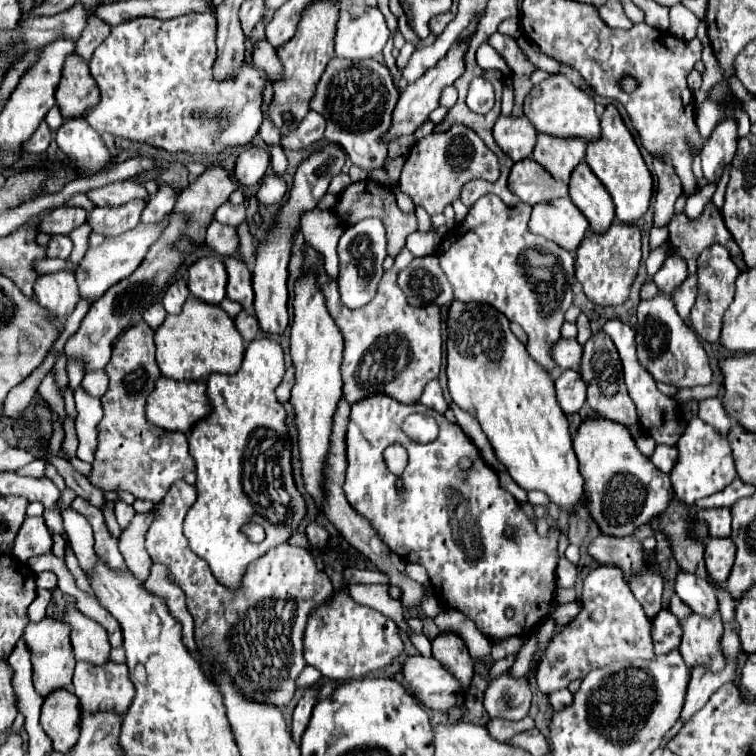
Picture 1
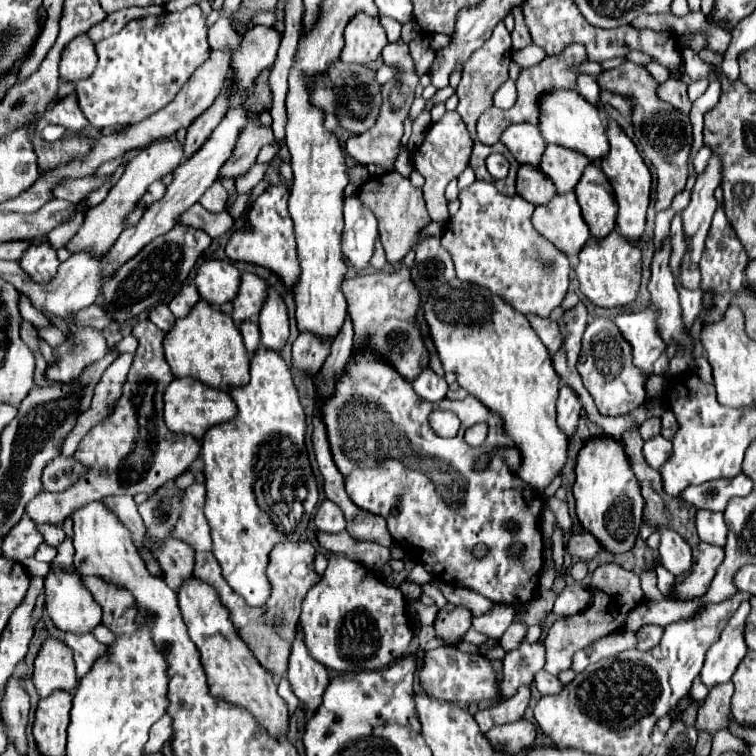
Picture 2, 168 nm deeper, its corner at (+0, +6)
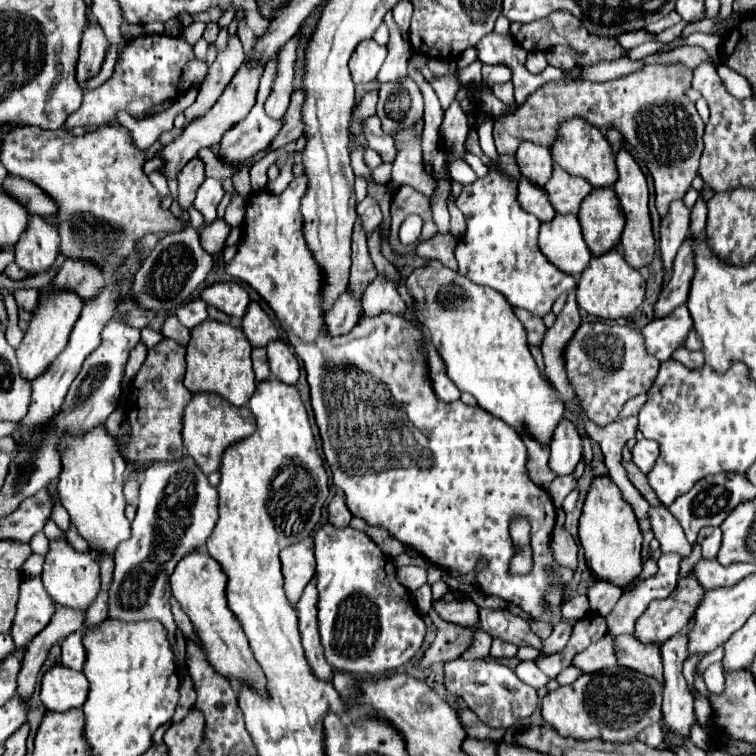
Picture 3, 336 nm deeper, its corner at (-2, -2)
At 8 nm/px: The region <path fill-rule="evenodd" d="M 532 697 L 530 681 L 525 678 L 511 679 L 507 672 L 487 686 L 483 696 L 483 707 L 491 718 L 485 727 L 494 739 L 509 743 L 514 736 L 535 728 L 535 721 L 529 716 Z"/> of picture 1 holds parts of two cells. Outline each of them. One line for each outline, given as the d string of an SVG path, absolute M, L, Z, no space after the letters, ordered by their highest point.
M505 672L487 686L483 707L491 719L517 722L529 716L532 697L529 680L511 679Z
M526 716L526 718L522 718L522 720L517 722L490 718L489 723L485 727L494 736L494 739L502 743L509 743L514 736L518 736L518 734L524 733L524 731L533 730L535 728L535 721L530 716Z

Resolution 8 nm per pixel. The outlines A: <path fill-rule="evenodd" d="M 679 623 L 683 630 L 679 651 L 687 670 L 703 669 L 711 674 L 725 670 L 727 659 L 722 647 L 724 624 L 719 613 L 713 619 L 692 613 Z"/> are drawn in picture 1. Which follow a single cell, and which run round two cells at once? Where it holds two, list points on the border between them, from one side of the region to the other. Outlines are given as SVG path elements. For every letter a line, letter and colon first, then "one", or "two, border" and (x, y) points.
A: one

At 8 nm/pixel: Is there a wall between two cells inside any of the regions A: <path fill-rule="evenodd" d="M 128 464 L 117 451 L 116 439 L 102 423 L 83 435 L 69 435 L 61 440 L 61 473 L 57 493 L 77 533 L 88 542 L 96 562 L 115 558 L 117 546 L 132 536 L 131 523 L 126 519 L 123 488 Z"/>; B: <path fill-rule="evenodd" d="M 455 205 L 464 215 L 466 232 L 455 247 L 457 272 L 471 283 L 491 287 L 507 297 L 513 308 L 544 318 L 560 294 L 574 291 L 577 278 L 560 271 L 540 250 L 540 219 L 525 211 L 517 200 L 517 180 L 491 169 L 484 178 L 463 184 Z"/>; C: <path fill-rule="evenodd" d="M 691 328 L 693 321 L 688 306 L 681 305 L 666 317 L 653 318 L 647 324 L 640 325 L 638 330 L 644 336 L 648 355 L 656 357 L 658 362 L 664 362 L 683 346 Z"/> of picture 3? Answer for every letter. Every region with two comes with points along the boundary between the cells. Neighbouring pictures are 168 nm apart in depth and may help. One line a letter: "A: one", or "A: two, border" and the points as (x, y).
A: one
B: one
C: one

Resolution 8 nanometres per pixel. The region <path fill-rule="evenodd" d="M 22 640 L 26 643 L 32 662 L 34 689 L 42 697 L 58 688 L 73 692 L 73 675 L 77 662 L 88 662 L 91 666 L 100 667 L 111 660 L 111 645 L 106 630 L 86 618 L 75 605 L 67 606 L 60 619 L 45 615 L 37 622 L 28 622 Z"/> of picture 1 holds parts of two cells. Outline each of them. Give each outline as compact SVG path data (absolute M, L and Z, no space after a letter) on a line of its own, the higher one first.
M75 605L67 606L61 619L71 625L71 648L76 662L88 662L91 666L100 667L111 660L111 645L102 626L86 618Z
M42 616L37 622L28 622L23 638L33 668L33 686L39 695L46 697L54 689L63 688L73 692L73 675L76 661L71 648L71 625L58 617Z

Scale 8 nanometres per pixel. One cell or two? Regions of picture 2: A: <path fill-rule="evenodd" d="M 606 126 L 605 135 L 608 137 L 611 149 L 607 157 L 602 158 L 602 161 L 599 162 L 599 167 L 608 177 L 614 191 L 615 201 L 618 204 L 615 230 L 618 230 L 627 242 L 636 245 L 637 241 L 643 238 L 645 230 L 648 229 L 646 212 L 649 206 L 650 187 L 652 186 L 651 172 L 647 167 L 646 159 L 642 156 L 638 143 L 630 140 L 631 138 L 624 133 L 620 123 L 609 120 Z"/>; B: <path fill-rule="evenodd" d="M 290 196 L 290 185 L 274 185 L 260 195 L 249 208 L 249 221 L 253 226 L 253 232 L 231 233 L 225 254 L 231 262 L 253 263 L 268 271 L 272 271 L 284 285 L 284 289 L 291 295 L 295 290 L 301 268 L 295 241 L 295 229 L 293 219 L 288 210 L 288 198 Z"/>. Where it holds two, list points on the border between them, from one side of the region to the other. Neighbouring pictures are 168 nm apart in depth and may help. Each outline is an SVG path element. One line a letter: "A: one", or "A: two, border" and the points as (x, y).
A: one
B: one

